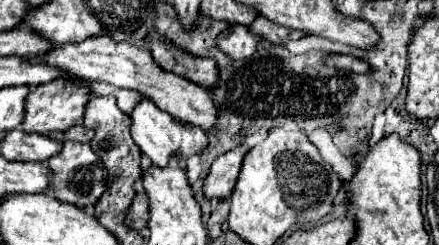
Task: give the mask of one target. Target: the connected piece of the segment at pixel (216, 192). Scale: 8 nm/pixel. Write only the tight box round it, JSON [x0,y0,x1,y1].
[204,146,248,200]

